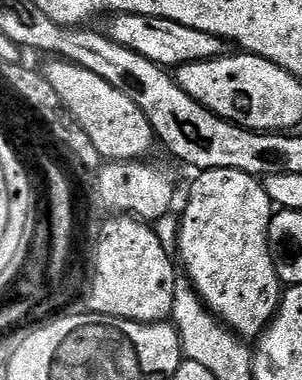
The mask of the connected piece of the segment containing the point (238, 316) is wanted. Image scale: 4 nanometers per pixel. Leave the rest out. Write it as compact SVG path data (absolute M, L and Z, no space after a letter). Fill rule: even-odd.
M211 169L196 177L198 179L194 181L189 200L185 203L185 212L179 215L181 231L177 235L176 254L180 266L183 271L185 266L188 282L192 283L211 314L217 316L233 334L246 341L256 340L277 316L283 294L283 284L275 273L269 252L269 226L275 210L273 202L267 197L264 182L258 176L239 169Z

